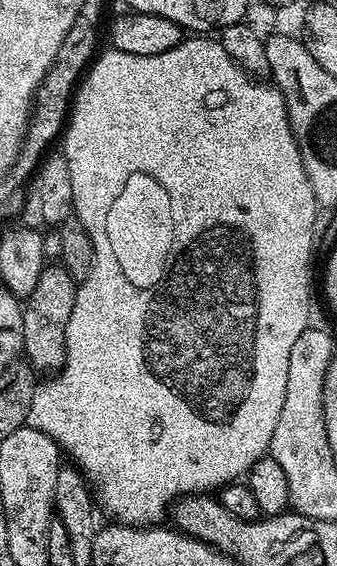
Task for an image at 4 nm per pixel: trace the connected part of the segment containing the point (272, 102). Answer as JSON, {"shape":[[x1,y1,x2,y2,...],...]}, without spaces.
{"shape":[[187,36,178,42,169,52,157,52,157,56,133,56,114,48,100,53,92,61,89,69,84,73,74,95,69,111,69,117,65,123,65,129,61,134,63,150,61,156,69,164,69,180,73,180,73,200,75,201,74,217,87,229,93,240,93,252,95,253,95,266,91,269,90,276,83,282,78,283,75,292,75,303,73,304,73,316,69,316,69,328,67,329,67,358,63,361,62,370,52,373,50,376,36,385,33,392,33,400,29,404,26,425,37,428,49,436,59,446,64,455,67,454,72,463,78,466,84,475,88,487,93,491,94,501,98,509,108,514,108,519,124,526,153,526,162,523,168,517,169,507,176,498,183,498,187,494,206,494,218,492,224,486,230,486,232,482,240,481,250,470,257,460,261,460,270,451,273,432,277,429,277,420,281,417,281,408,285,408,285,383,289,377,289,352,293,352,293,344,297,344,297,336,305,332,312,325,311,322,311,249,315,246,315,210,317,203,313,196,313,188,309,184,309,176,305,176,305,164,301,160,299,145,291,125,287,119,285,100,281,92,273,84,252,76,246,70,242,70,225,52,222,41,215,42,211,36]]}

